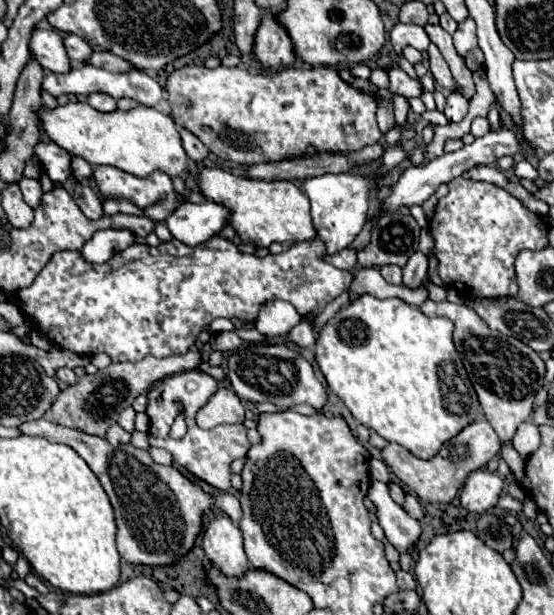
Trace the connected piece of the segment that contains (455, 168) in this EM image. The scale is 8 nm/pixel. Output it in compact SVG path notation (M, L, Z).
M503 126L499 132L489 132L481 138L475 138L473 144L469 146L463 146L461 150L457 152L451 152L451 154L443 154L441 158L437 160L429 160L421 166L411 166L407 168L401 178L391 186L391 194L381 202L387 210L385 212L397 212L401 206L415 206L415 204L423 204L437 188L439 184L445 184L445 182L451 182L453 178L461 176L463 172L467 172L469 168L473 166L479 166L479 164L493 164L497 158L501 156L515 156L521 148L521 138L517 136L517 132L513 132L511 128Z

